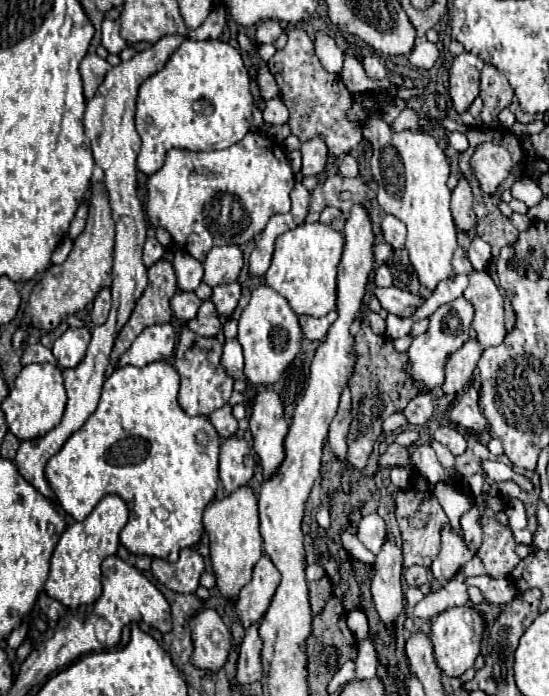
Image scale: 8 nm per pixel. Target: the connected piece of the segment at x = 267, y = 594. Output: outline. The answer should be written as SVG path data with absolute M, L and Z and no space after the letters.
M267 554L261 556L261 560L253 566L253 578L249 584L241 588L239 600L237 600L237 614L247 628L251 620L261 620L263 612L267 612L267 604L271 604L271 596L275 594L275 588L279 586L279 570L271 562Z

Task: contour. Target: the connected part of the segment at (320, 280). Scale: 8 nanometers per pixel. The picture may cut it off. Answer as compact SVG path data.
M313 222L313 224L299 224L295 230L283 232L275 240L275 252L269 270L265 272L265 284L277 290L293 308L295 314L307 314L307 316L327 316L331 310L335 310L337 296L337 264L341 260L345 236L337 230L333 230L329 224Z

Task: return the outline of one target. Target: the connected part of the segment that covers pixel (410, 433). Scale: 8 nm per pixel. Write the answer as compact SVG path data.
M407 428L407 430L397 432L395 442L405 446L405 448L411 448L417 444L417 440L419 440L419 432L415 428Z

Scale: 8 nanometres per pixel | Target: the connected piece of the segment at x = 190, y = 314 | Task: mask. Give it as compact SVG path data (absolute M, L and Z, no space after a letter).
M177 292L173 298L171 298L171 310L175 312L175 316L179 320L193 320L197 310L201 306L201 300L197 298L195 292Z

